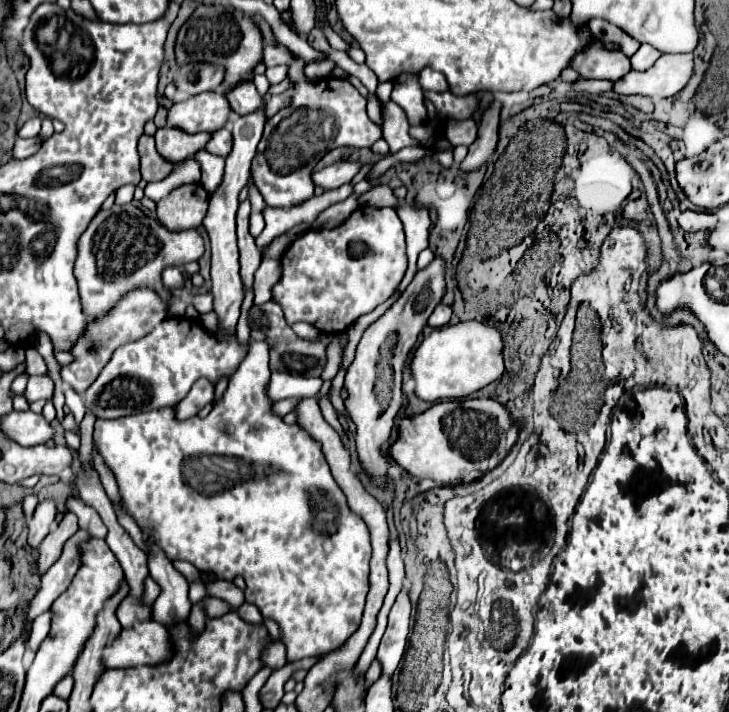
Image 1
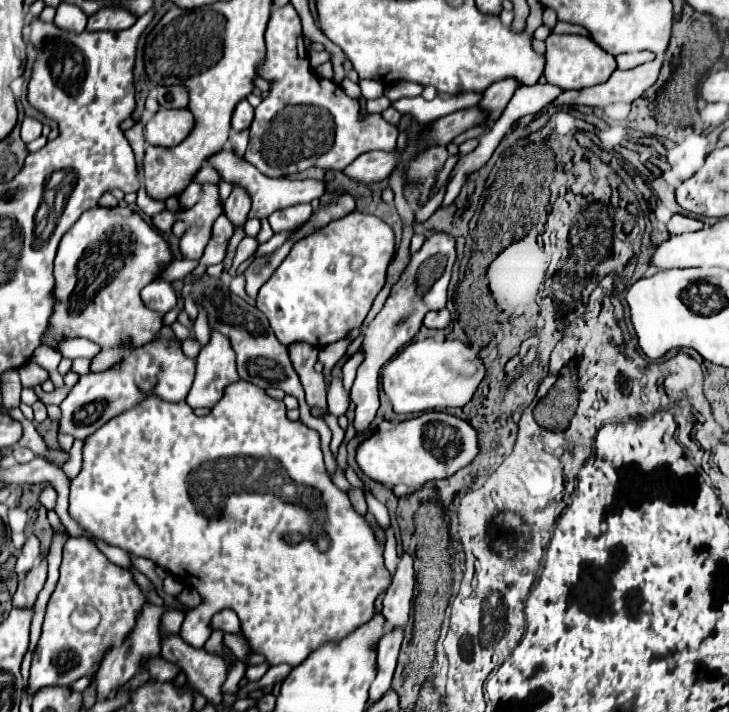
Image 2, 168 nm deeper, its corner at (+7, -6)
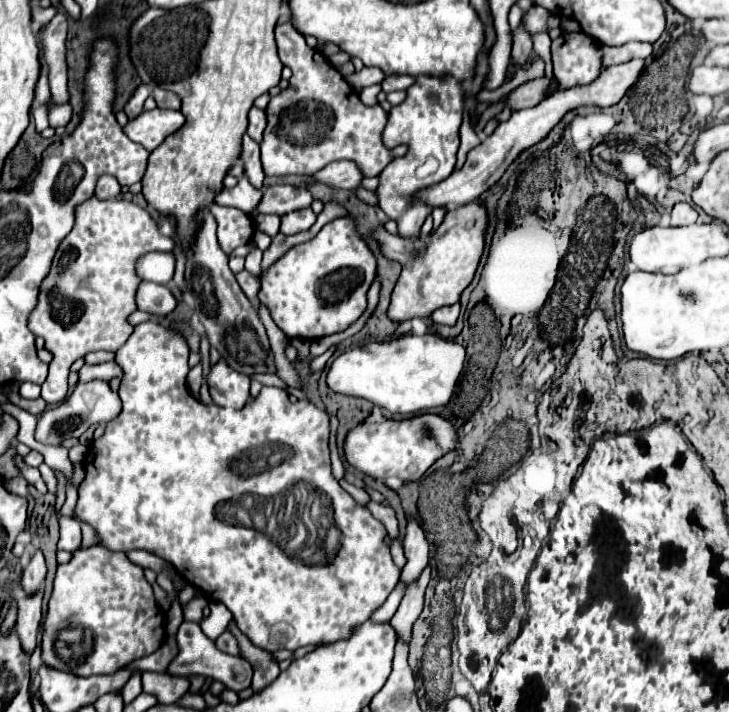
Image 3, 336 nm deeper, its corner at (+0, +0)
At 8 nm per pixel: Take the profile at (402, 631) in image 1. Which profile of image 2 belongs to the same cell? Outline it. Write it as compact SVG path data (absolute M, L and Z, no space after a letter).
M404 553L400 557L398 569L394 573L392 585L388 587L388 593L384 597L384 619L386 619L386 631L402 629L408 623L410 613L410 601L414 595L414 569L412 569L412 557Z

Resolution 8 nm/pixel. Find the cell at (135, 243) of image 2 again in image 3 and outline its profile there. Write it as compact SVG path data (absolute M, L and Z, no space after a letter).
M87 199L81 207L75 207L75 225L71 233L59 243L55 259L51 261L51 271L41 283L37 307L31 311L27 327L33 335L45 339L45 349L53 353L49 365L49 377L41 385L41 397L47 405L57 405L67 397L67 375L75 359L97 351L117 351L133 333L133 327L127 323L127 315L137 309L135 291L141 279L135 275L135 263L141 255L149 251L173 251L175 241L159 233L157 223L151 215L139 205L125 199Z

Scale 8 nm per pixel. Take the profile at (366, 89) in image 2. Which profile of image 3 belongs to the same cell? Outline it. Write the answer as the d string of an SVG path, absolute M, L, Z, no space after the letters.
M363 67L359 73L353 73L345 79L347 83L351 83L351 87L369 87L383 81L383 71L379 71L377 67Z

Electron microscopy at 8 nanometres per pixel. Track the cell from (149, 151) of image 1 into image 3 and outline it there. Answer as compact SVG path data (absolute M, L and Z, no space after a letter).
M139 85L135 91L133 91L133 95L131 95L131 99L125 103L125 113L127 113L127 117L129 119L135 119L141 111L143 111L143 103L145 103L145 99L149 97L149 87L147 85Z

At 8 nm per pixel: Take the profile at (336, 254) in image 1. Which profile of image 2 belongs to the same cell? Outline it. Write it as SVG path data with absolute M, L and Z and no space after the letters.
M352 211L346 217L336 219L312 235L300 239L274 271L274 275L262 285L256 307L268 317L270 327L280 343L292 345L296 341L304 341L314 347L324 347L344 339L352 327L358 327L366 319L376 295L386 283L386 267L394 253L396 241L392 227L374 215Z

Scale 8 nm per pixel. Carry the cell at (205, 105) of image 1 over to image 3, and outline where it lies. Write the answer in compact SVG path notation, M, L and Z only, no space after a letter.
M171 109L143 111L123 127L123 133L135 143L143 145L147 151L153 151L163 143L165 137L169 137L183 125L185 117L179 113L181 111Z

